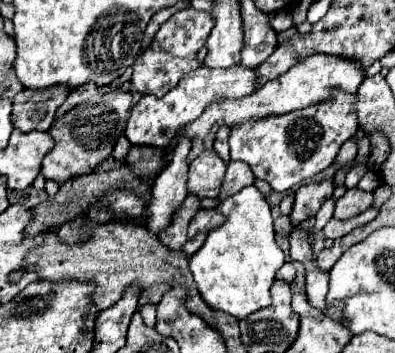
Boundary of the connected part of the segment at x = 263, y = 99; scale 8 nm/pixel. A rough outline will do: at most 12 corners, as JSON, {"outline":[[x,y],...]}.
{"outline":[[312,55],[240,99],[214,101],[164,149],[192,141],[188,161],[212,149],[222,125],[284,115],[354,93],[366,71],[356,61]]}

